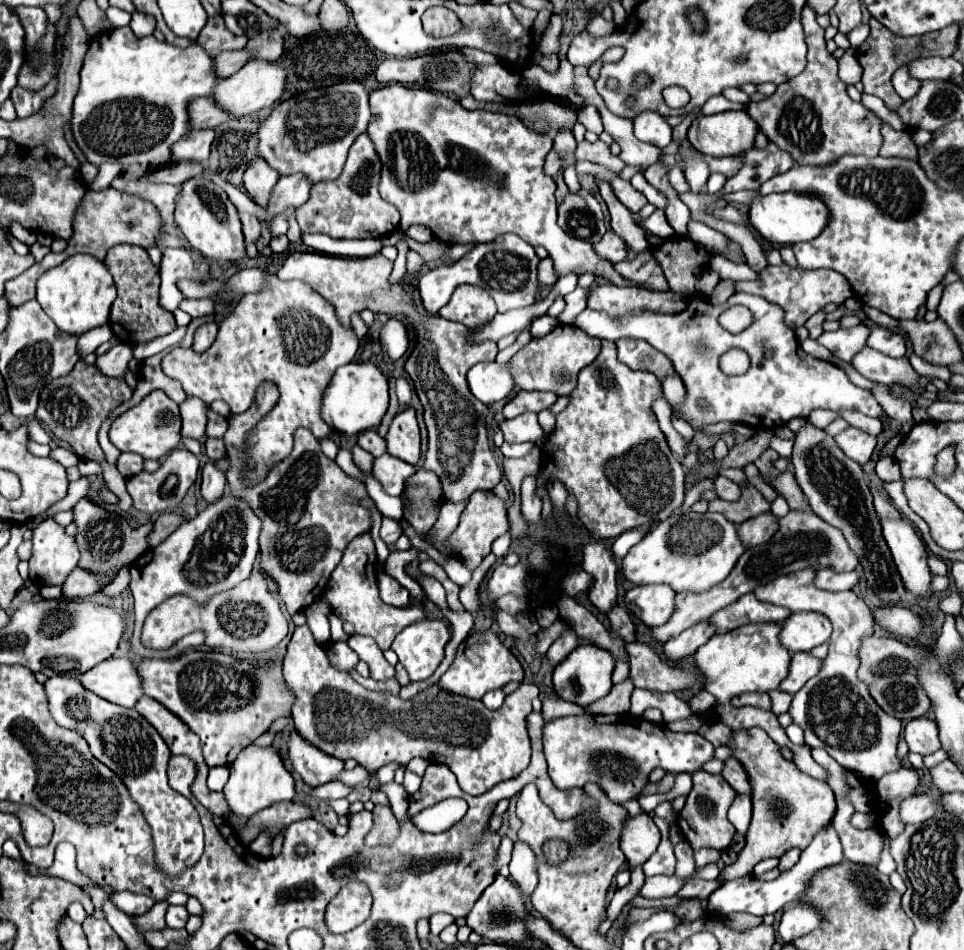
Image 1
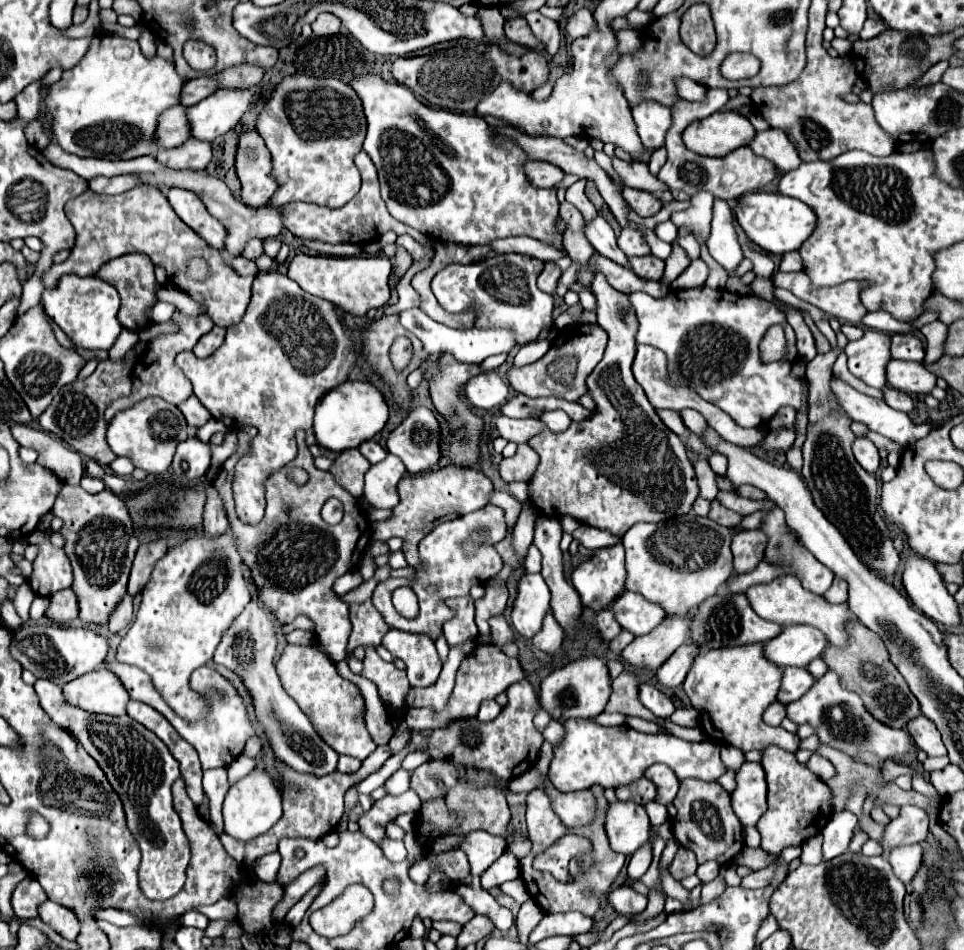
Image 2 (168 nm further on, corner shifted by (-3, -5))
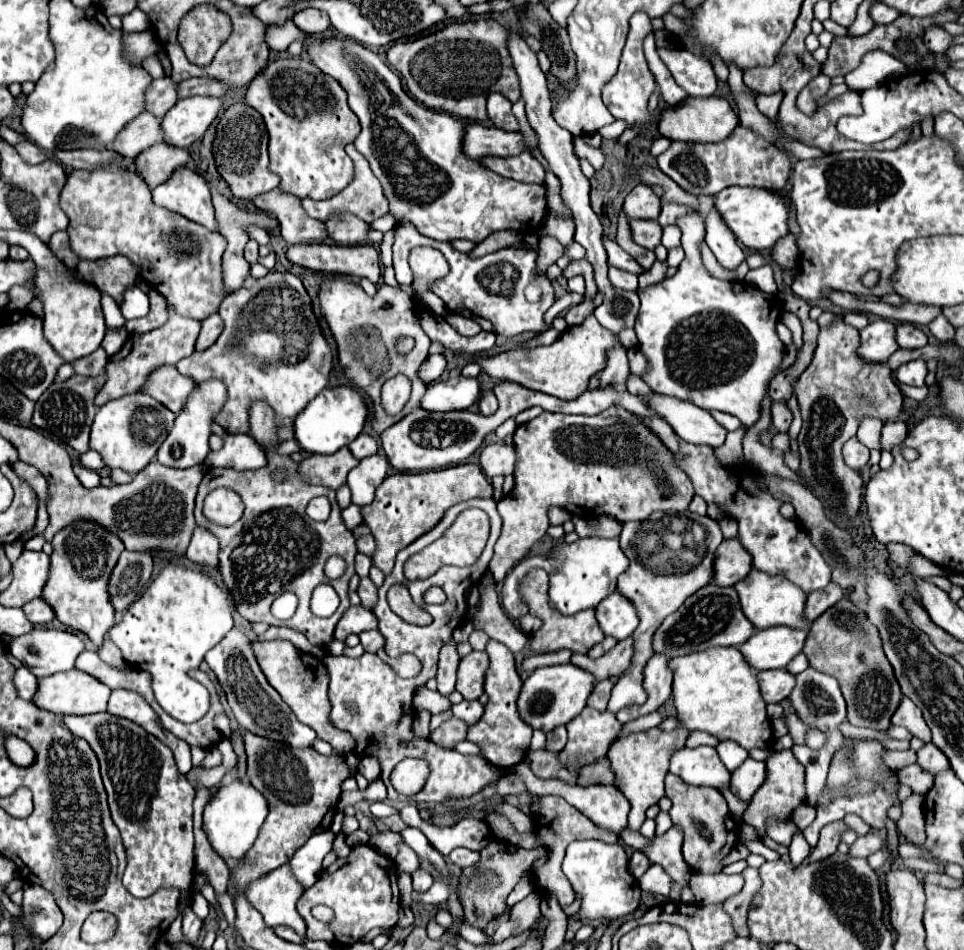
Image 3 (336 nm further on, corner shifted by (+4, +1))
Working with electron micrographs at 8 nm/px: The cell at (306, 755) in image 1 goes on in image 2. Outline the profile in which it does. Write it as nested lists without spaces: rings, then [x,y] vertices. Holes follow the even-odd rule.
[[[254,598],[246,604],[246,608],[234,620],[234,624],[224,632],[222,642],[214,652],[214,662],[242,676],[244,684],[252,692],[256,716],[262,722],[270,746],[280,762],[284,762],[290,768],[296,768],[298,772],[308,772],[314,776],[330,774],[336,770],[338,754],[316,734],[316,730],[312,728],[310,720],[304,716],[300,706],[282,688],[274,668],[276,644],[278,638],[276,638],[274,616],[270,610],[266,610],[266,604],[262,604],[260,598]]]

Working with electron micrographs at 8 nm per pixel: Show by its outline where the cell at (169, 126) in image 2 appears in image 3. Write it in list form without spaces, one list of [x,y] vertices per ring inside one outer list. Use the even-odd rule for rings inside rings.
[[[139,114],[139,118],[133,118],[121,132],[119,138],[113,142],[113,150],[117,154],[123,154],[123,158],[135,158],[139,156],[145,148],[163,142],[163,132],[161,132],[161,120],[153,114]]]

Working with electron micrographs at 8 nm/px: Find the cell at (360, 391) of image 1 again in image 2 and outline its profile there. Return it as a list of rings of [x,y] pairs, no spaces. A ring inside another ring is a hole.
[[[346,380],[318,402],[314,416],[314,434],[322,448],[342,452],[348,448],[358,448],[362,442],[374,438],[384,428],[386,420],[388,404],[384,400],[384,394],[372,382]]]

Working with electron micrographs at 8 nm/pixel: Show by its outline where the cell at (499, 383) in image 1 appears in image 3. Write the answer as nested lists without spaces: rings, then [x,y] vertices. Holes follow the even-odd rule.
[[[449,378],[427,386],[419,408],[427,412],[451,412],[473,406],[481,396],[481,384],[477,378]]]

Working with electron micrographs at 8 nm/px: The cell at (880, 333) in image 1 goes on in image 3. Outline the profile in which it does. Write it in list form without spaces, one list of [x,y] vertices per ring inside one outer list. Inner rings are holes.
[[[905,322],[905,324],[897,326],[897,344],[901,348],[909,348],[909,350],[921,348],[927,344],[927,334],[921,328],[917,328],[915,324]]]

